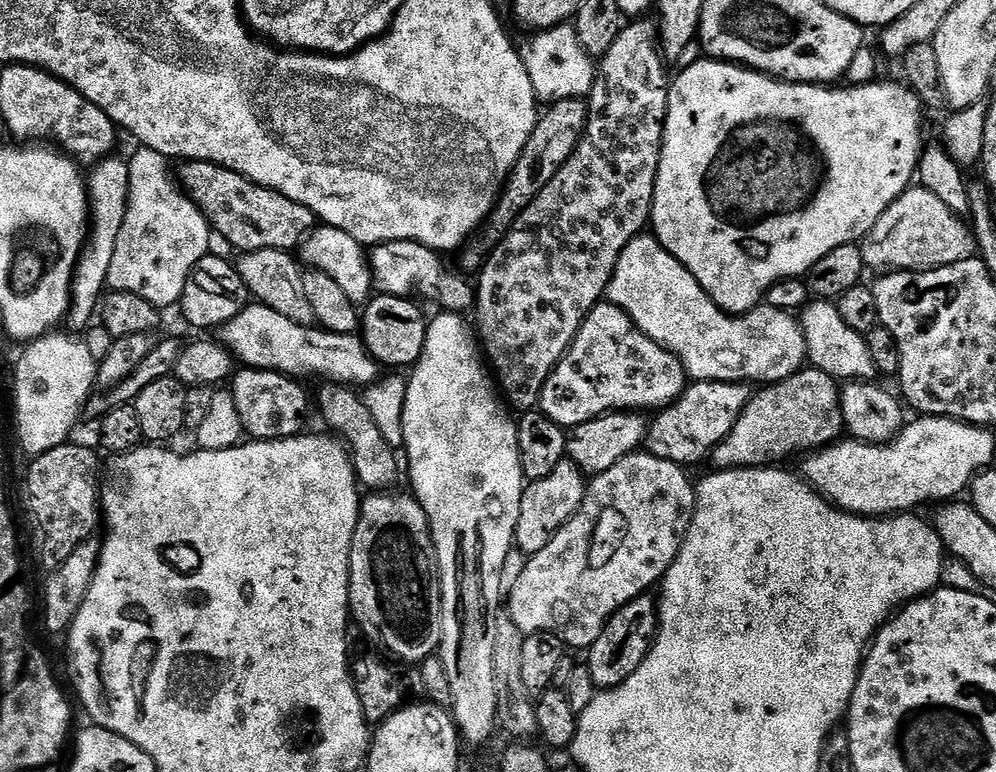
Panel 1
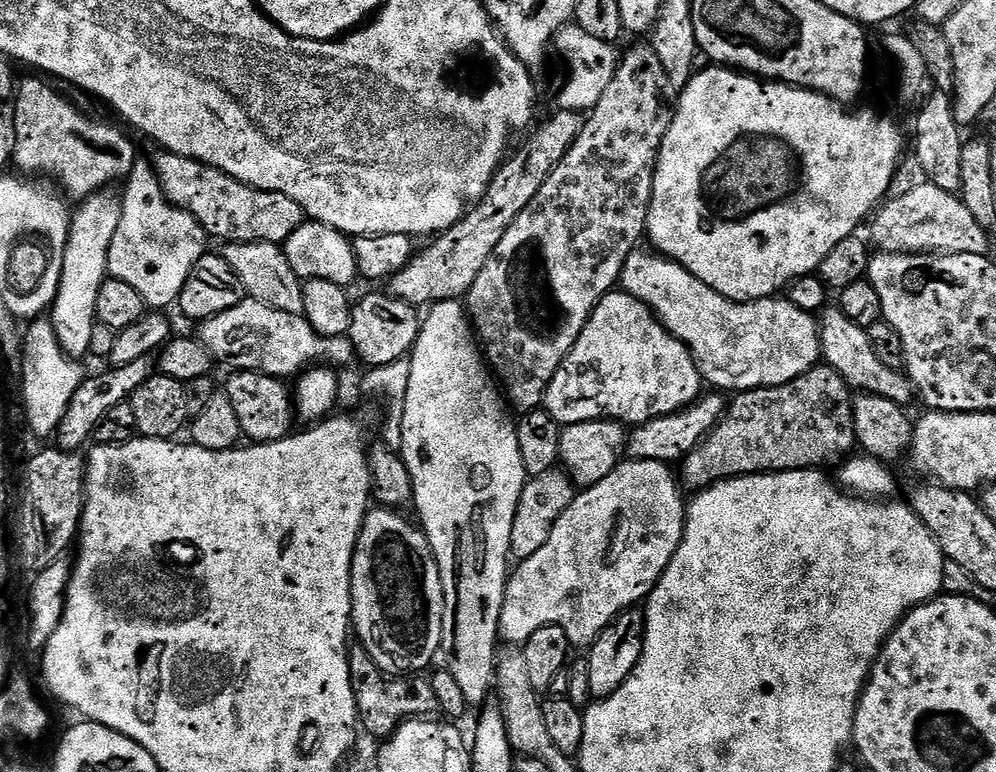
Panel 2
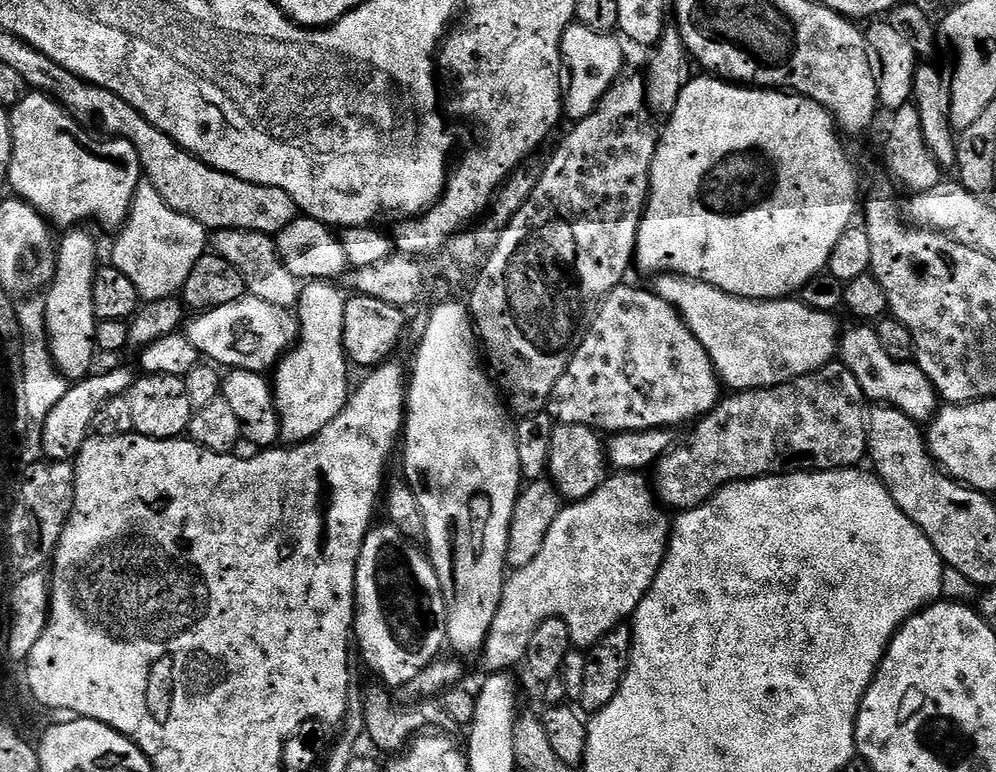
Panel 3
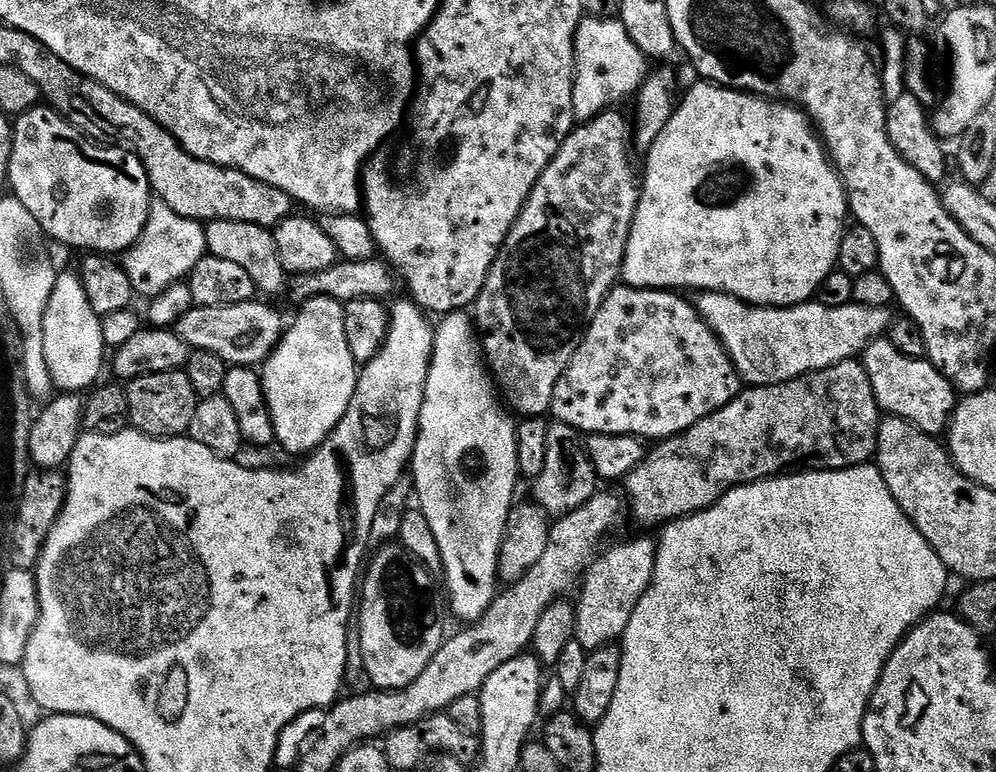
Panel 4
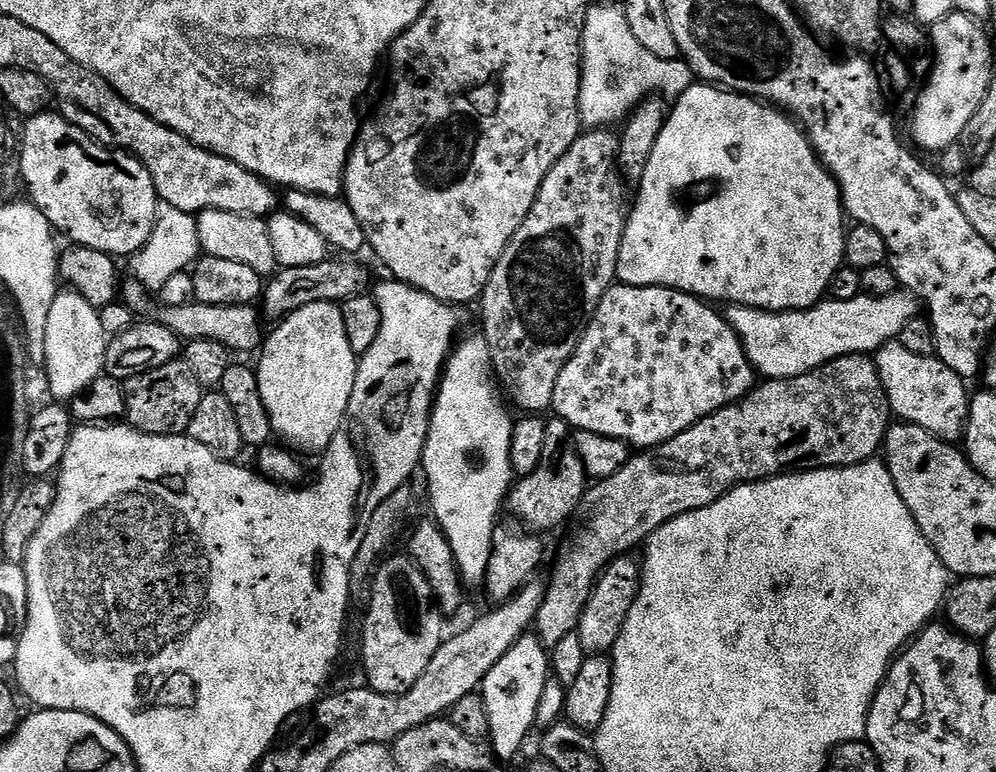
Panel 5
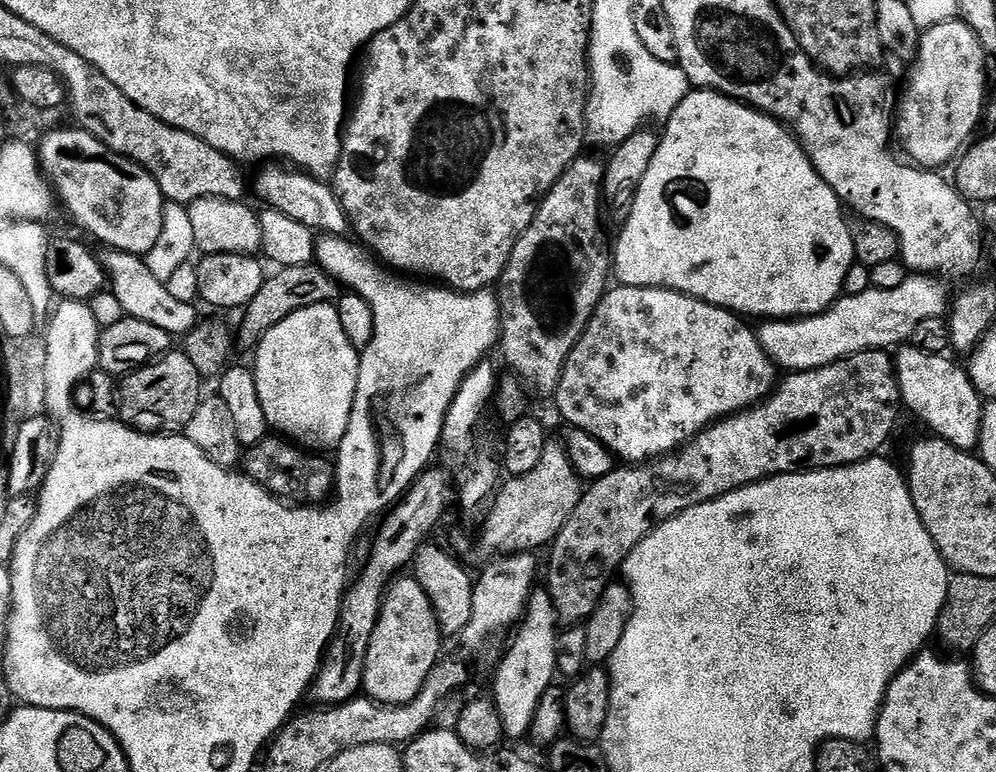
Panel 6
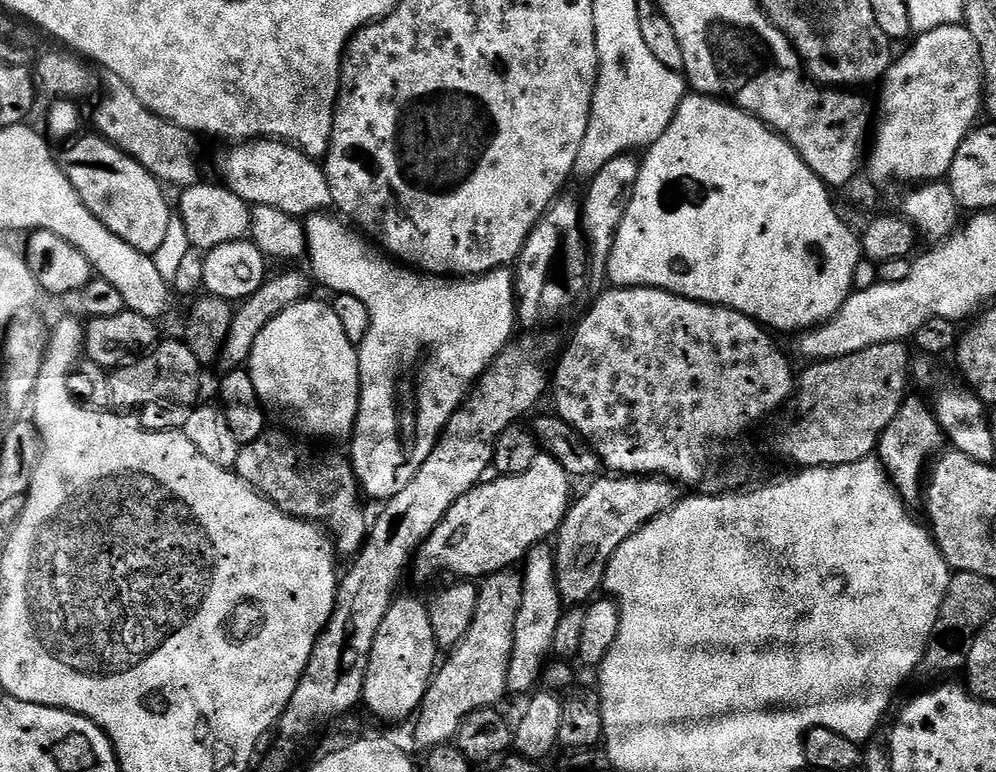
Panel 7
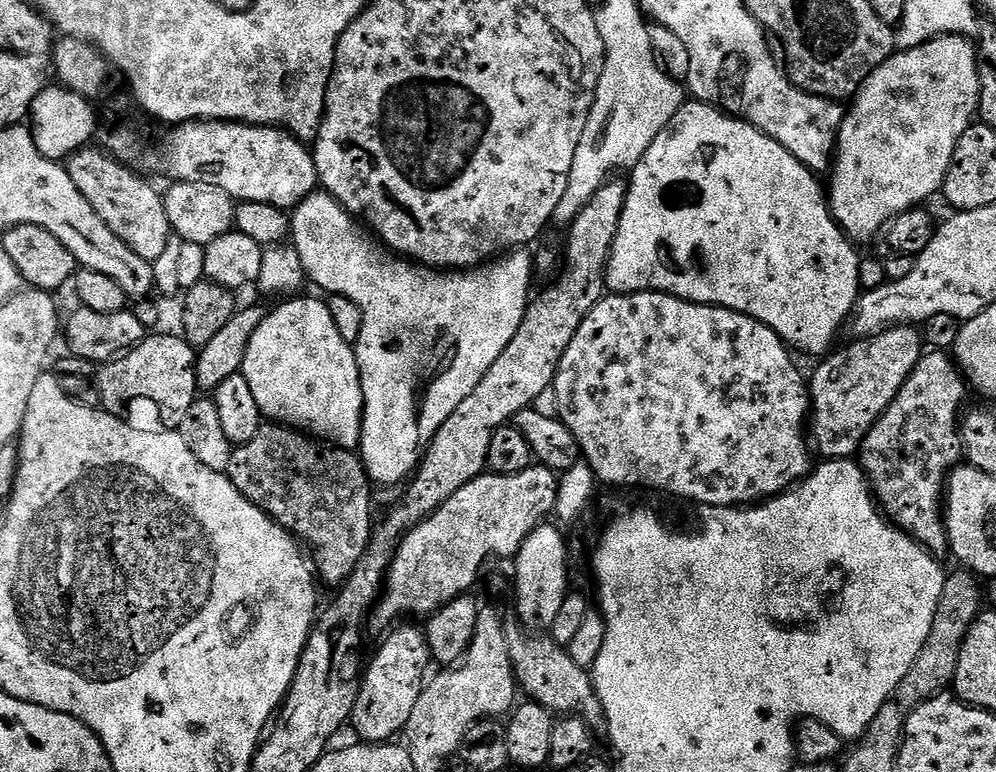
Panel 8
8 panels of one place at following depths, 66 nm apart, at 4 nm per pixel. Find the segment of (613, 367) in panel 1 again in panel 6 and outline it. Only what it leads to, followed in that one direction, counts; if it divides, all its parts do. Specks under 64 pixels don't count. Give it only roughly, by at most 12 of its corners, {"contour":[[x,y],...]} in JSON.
{"contour":[[605,291],[554,403],[631,466],[771,394],[737,313]]}

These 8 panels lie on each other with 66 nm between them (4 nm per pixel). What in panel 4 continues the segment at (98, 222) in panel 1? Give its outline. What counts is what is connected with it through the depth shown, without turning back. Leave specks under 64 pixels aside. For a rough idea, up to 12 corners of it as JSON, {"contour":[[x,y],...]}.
{"contour":[[75,271],[46,306],[53,385],[100,368],[100,317]]}

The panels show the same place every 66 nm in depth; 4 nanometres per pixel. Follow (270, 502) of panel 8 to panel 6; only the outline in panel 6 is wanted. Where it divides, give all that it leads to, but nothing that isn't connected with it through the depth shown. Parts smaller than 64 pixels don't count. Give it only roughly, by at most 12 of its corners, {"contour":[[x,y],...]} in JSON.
{"contour":[[269,434],[242,456],[243,471],[274,496],[324,502],[331,459]]}

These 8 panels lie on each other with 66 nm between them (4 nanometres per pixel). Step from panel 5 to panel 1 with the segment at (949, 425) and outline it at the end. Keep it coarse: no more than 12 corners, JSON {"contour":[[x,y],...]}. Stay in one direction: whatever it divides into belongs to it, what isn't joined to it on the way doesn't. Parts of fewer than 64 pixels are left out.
{"contour":[[817,299],[799,321],[811,367],[838,382],[871,381],[867,339],[833,301]]}

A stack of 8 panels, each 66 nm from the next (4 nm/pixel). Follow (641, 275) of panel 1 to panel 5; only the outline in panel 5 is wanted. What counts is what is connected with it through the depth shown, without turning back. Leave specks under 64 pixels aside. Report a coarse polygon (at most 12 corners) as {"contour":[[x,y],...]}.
{"contour":[[915,296],[825,298],[801,312],[732,306],[761,377],[875,354]]}

